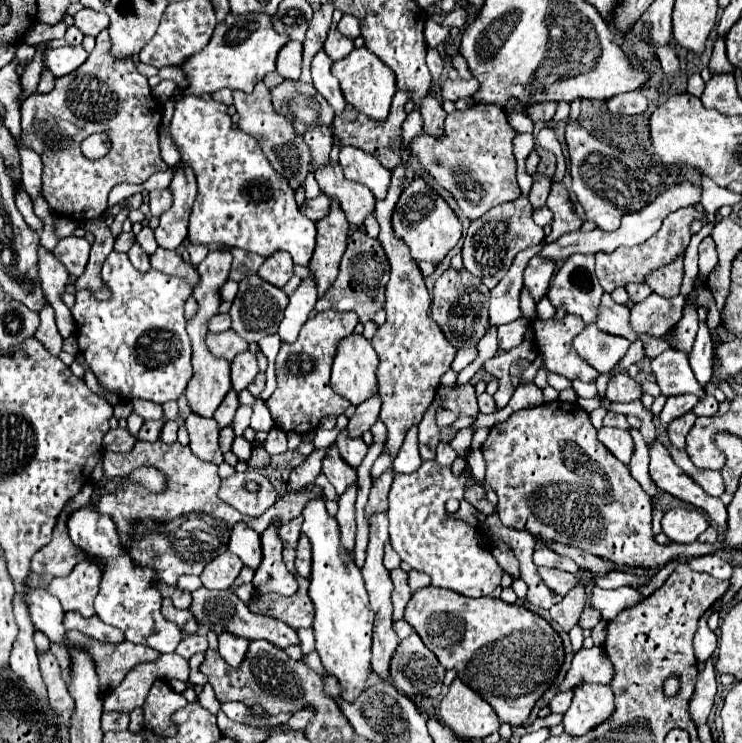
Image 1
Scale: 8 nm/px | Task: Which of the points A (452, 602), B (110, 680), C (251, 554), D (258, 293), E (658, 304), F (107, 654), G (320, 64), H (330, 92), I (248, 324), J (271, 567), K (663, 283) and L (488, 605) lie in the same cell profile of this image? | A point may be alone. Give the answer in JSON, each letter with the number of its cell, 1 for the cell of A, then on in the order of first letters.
{"A":1,"B":2,"C":3,"D":4,"E":5,"F":2,"G":6,"H":6,"I":4,"J":7,"K":8,"L":1}

